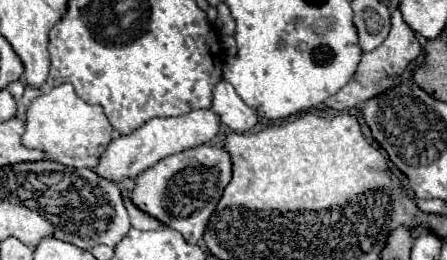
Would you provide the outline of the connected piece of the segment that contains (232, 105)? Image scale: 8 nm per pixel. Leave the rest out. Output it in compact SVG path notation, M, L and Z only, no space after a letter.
M219 81L213 89L213 101L211 101L213 113L219 115L219 121L227 125L235 133L245 133L257 123L257 115L251 107L247 107L241 97L235 93L233 85L229 81Z

